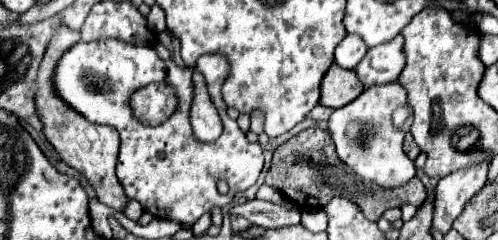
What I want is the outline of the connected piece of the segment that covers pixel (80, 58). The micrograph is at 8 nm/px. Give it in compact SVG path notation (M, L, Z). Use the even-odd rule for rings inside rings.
M110 37L96 39L92 43L78 41L64 53L64 57L60 57L54 73L56 93L60 93L60 99L70 109L76 109L92 123L110 125L120 133L116 175L124 187L124 193L138 201L150 215L178 223L196 223L212 207L232 203L236 193L242 193L256 183L264 163L260 143L250 143L240 131L238 123L226 115L222 85L228 77L228 59L224 59L224 55L202 55L196 67L206 77L210 97L224 123L222 135L212 143L196 141L190 127L190 105L194 95L192 69L178 67L172 59L162 61L154 47L138 47ZM160 81L176 87L180 107L166 123L158 127L142 125L134 113L130 113L130 95L136 89ZM220 179L226 179L230 187L226 195L216 191L216 183Z

